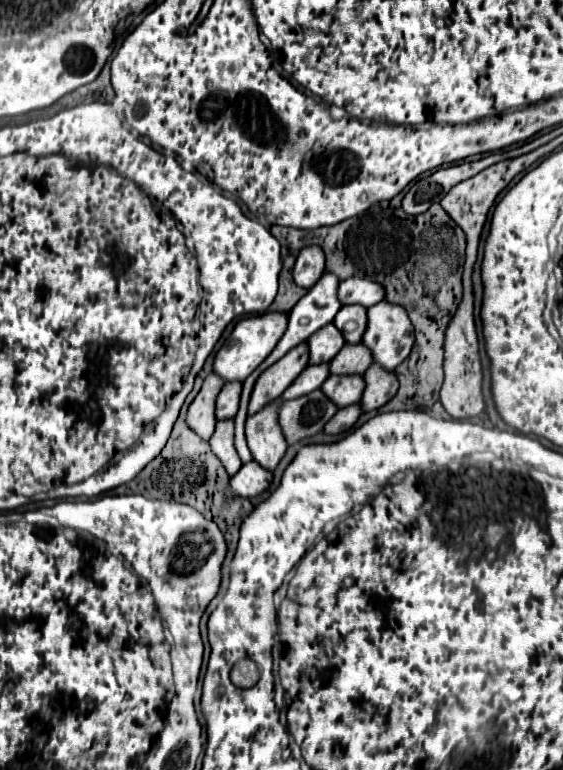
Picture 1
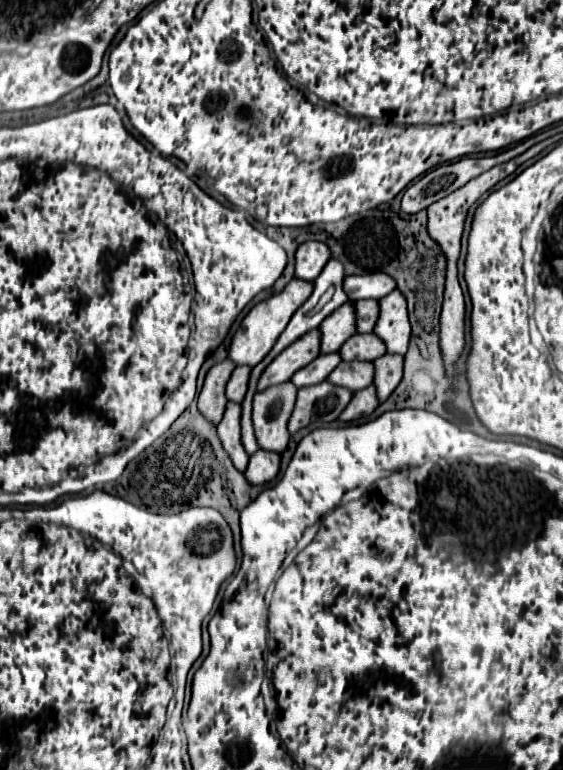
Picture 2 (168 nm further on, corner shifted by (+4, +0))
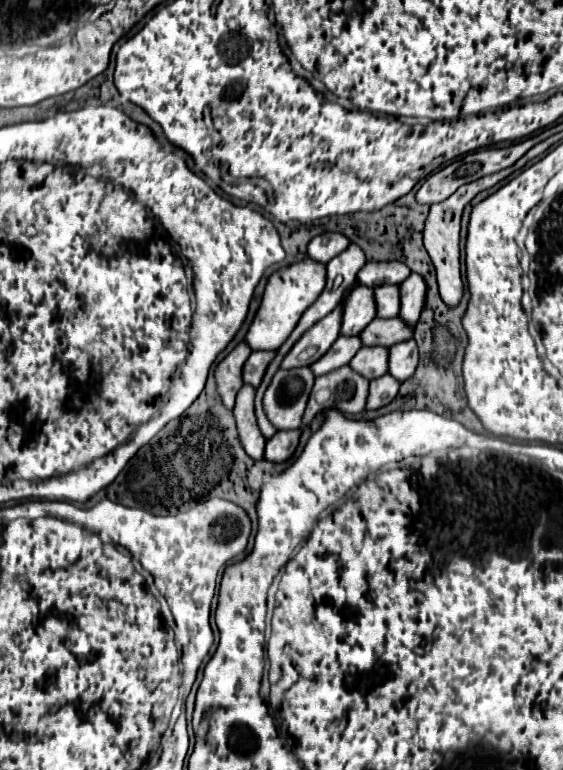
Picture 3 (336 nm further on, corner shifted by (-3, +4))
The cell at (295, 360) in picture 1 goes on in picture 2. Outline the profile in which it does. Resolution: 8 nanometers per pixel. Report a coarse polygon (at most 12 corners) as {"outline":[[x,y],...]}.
{"outline":[[311,330],[285,348],[263,372],[257,390],[291,380],[321,350]]}

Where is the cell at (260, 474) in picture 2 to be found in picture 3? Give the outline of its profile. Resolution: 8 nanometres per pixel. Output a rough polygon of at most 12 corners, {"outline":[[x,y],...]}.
{"outline":[[280,430],[266,442],[264,460],[286,462],[300,430]]}

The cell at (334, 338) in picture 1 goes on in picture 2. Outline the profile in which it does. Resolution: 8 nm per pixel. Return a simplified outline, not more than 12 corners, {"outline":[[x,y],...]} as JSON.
{"outline":[[353,302],[323,320],[321,352],[337,352],[357,332]]}

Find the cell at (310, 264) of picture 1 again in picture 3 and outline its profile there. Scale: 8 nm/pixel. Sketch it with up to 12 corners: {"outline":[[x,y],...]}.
{"outline":[[320,234],[308,244],[308,258],[328,264],[348,248],[348,238]]}

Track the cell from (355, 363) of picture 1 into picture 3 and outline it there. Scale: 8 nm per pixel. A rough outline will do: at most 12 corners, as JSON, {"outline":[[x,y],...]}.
{"outline":[[374,318],[360,334],[362,346],[390,348],[412,338],[400,318]]}

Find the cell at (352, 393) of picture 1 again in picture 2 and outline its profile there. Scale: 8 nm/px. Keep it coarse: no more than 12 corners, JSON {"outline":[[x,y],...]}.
{"outline":[[341,362],[329,382],[351,392],[373,382],[373,362]]}

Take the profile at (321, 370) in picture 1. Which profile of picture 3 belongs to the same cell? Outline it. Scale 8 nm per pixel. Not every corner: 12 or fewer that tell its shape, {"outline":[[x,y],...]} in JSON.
{"outline":[[340,336],[310,366],[314,376],[346,366],[360,350],[360,338]]}

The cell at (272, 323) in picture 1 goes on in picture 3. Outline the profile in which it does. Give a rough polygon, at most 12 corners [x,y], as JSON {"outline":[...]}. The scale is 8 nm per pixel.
{"outline":[[310,258],[268,278],[246,334],[278,350],[320,296],[326,266]]}

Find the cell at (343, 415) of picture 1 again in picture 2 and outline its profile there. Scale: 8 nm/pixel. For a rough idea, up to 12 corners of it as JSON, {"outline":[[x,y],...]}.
{"outline":[[371,384],[353,396],[341,420],[369,416],[379,406]]}

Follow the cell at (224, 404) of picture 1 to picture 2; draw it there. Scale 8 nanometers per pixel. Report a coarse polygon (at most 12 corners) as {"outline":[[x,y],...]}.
{"outline":[[237,366],[227,384],[227,398],[243,402],[251,366]]}

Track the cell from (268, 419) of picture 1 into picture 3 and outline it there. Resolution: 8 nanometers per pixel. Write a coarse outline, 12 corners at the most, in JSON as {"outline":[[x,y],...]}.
{"outline":[[310,368],[278,370],[264,394],[276,430],[298,430]]}

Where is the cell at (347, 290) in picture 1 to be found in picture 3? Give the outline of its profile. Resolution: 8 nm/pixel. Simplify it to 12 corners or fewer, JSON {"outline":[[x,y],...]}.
{"outline":[[368,262],[358,282],[376,288],[402,284],[410,270],[402,262]]}

